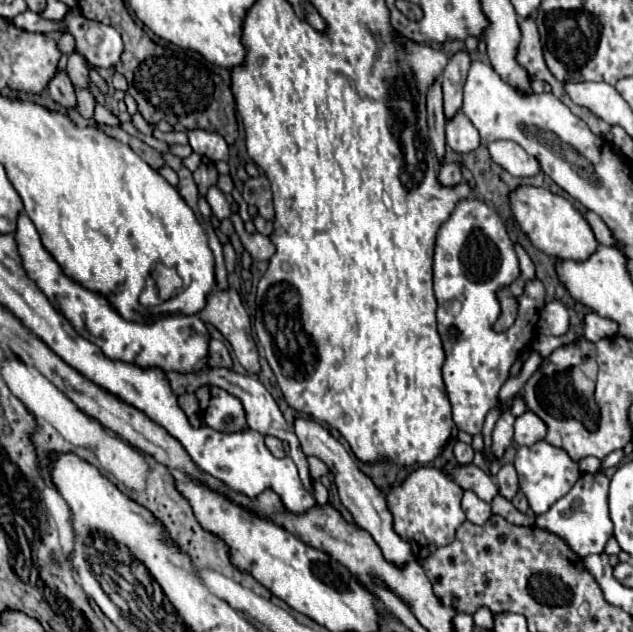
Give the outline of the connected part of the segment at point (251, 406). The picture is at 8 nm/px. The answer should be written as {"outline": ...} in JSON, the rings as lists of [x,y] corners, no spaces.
{"outline":[[[204,369],[204,371],[192,371],[192,373],[176,373],[176,371],[170,371],[166,377],[168,377],[170,385],[172,385],[172,391],[178,393],[178,395],[182,395],[182,393],[186,393],[186,391],[194,393],[196,389],[200,389],[200,387],[204,387],[204,385],[210,385],[210,387],[216,385],[216,387],[220,387],[220,389],[226,389],[226,391],[232,393],[234,397],[238,397],[238,399],[242,401],[242,405],[244,405],[246,423],[248,423],[250,429],[256,429],[258,433],[264,433],[264,435],[274,435],[274,437],[278,437],[278,439],[282,439],[282,441],[286,441],[286,443],[290,445],[290,457],[292,457],[292,461],[296,463],[296,467],[298,467],[298,471],[300,471],[300,481],[302,481],[302,485],[304,485],[310,493],[314,493],[314,479],[312,479],[312,475],[310,475],[310,467],[308,467],[306,455],[302,453],[300,443],[298,443],[292,427],[284,421],[284,417],[282,417],[276,401],[272,399],[272,395],[266,391],[266,387],[264,387],[260,381],[256,381],[256,379],[250,377],[250,375],[238,375],[238,373],[230,371],[230,369]]]}

